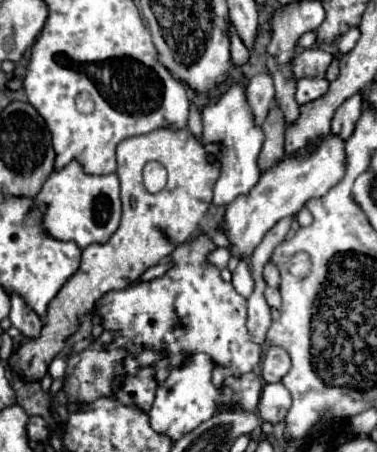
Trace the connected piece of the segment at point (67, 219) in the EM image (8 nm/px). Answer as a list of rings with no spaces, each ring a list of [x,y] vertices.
[[[78,160],[68,162],[64,168],[54,170],[40,192],[34,196],[34,206],[44,206],[42,228],[56,240],[72,240],[78,248],[88,244],[104,244],[120,224],[120,182],[116,174],[92,176],[86,174]]]

